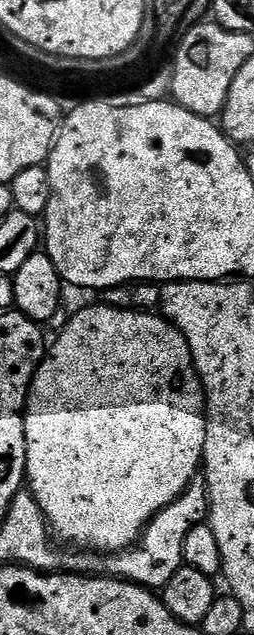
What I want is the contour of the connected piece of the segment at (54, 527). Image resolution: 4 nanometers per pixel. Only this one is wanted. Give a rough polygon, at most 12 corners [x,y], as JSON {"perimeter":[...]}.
{"perimeter":[[87,306],[35,369],[25,482],[130,550],[196,481],[203,381],[155,312]]}

